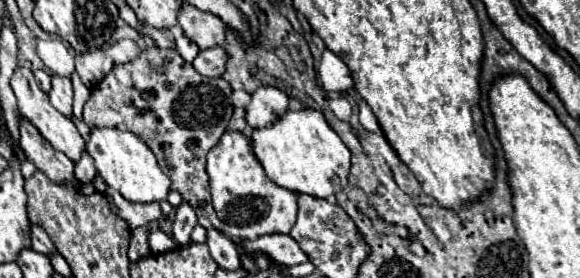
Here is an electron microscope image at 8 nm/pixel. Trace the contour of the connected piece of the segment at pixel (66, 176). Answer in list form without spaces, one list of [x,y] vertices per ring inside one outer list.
[[[20,117],[20,147],[26,153],[26,159],[36,163],[36,167],[40,171],[44,171],[52,181],[56,181],[56,183],[72,181],[76,187],[80,187],[82,193],[92,193],[94,191],[92,183],[80,185],[74,179],[74,173],[72,173],[74,163],[64,153],[54,151],[54,147],[48,141],[42,139],[38,129],[22,117]]]

